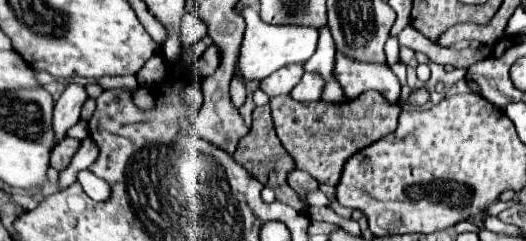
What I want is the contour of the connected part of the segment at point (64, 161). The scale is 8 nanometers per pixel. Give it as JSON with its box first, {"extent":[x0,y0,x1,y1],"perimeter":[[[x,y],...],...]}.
{"extent":[50,137,80,171],"perimeter":[[[66,137],[60,145],[56,145],[56,147],[52,149],[50,167],[54,167],[56,171],[64,171],[64,169],[70,165],[70,161],[72,161],[74,153],[78,151],[78,147],[80,147],[80,141],[76,141],[76,139],[72,139],[72,137]]]}

